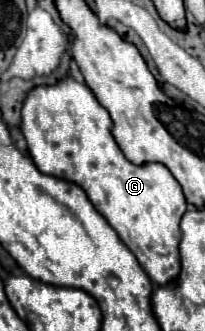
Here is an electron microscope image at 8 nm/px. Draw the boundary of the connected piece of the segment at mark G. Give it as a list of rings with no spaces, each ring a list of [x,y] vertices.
[[[71,74],[57,80],[53,86],[35,86],[23,100],[21,108],[21,132],[27,140],[27,150],[35,162],[35,166],[51,176],[69,180],[81,186],[87,192],[87,198],[95,206],[95,210],[109,222],[109,226],[119,234],[125,246],[135,254],[141,268],[149,274],[155,286],[163,286],[171,282],[179,274],[179,220],[187,210],[187,202],[179,182],[173,174],[159,162],[147,164],[131,164],[117,142],[111,136],[111,116],[97,102],[95,94],[87,84],[77,82]]]

